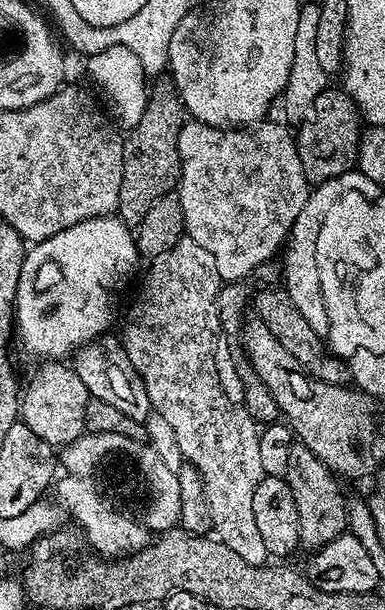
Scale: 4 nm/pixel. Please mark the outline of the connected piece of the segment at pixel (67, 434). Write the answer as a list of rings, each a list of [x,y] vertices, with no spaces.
[[[47,362],[44,368],[39,368],[31,376],[31,381],[26,381],[25,387],[21,392],[19,402],[19,415],[21,423],[29,426],[29,430],[33,430],[33,434],[37,434],[37,438],[41,438],[45,442],[49,442],[52,446],[62,446],[75,440],[78,436],[82,436],[85,431],[85,406],[89,399],[85,390],[85,382],[81,382],[81,378],[77,378],[74,367],[67,362]]]

